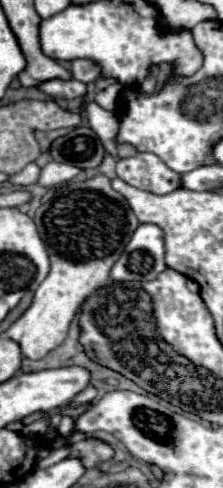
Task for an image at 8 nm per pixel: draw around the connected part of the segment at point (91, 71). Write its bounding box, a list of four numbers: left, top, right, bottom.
[72,59,100,83]

